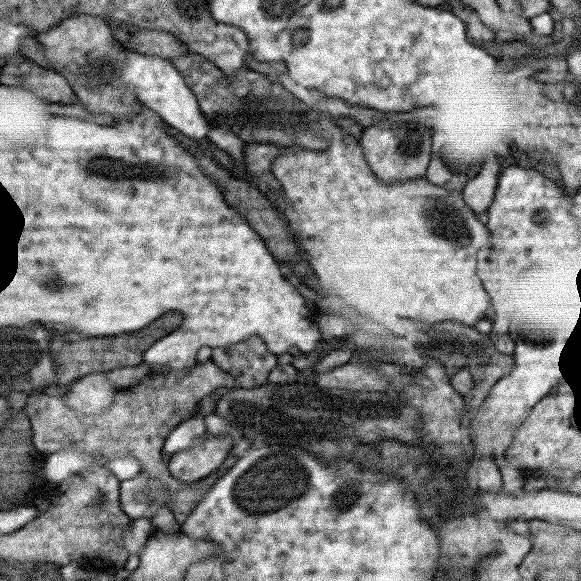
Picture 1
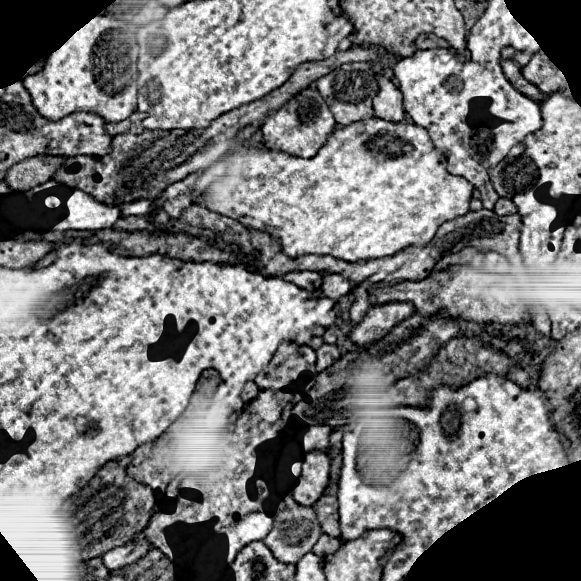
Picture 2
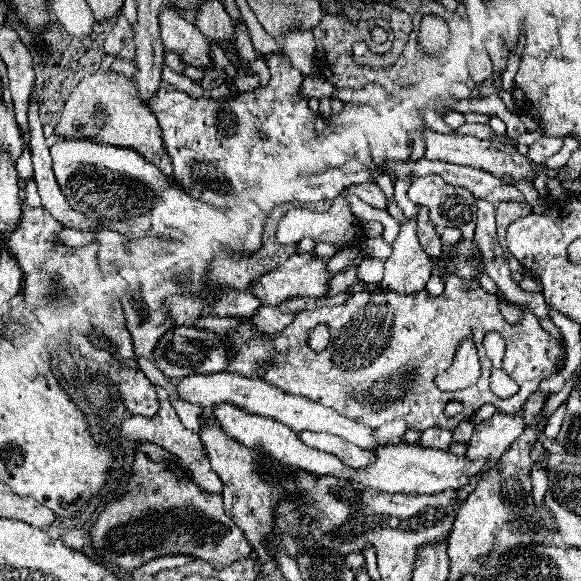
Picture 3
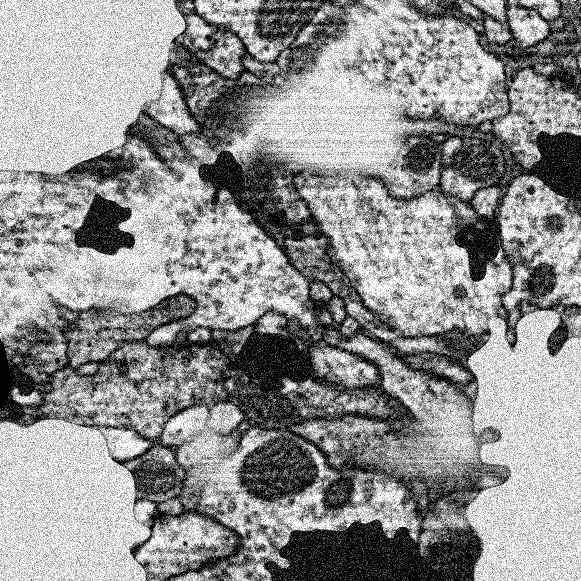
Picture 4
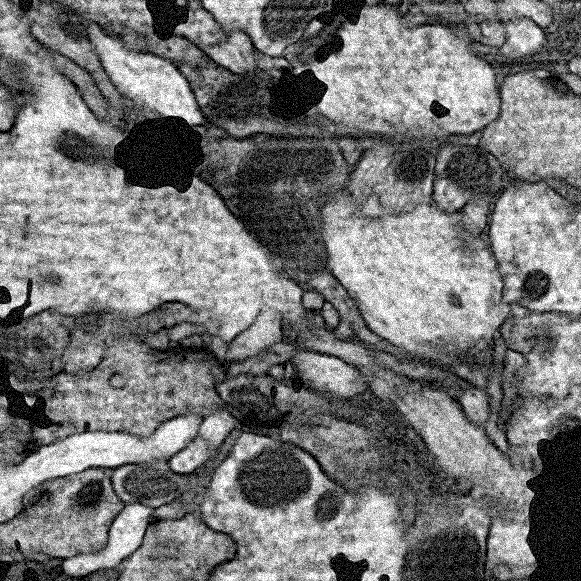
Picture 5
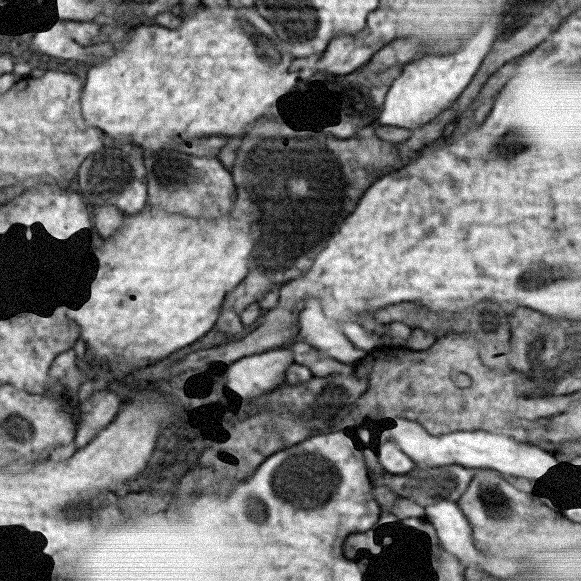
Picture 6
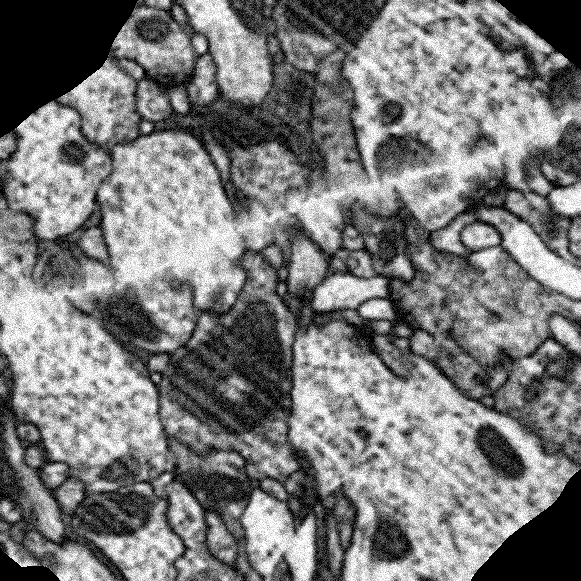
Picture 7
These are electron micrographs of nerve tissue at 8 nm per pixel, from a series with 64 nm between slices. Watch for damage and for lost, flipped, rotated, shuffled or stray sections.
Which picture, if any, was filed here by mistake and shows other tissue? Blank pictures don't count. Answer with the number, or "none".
3

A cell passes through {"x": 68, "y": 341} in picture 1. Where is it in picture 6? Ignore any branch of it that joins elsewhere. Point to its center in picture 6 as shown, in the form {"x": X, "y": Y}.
{"x": 485, "y": 321}

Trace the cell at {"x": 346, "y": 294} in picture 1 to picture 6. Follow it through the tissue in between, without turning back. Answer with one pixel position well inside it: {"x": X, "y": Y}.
{"x": 158, "y": 283}

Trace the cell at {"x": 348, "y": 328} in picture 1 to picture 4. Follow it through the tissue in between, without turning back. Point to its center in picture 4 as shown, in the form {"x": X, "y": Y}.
{"x": 336, "y": 307}

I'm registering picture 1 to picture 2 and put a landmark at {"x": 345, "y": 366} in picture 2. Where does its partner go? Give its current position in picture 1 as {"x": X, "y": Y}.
{"x": 292, "y": 394}

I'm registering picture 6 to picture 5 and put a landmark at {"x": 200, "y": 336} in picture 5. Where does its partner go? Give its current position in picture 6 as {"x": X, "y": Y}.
{"x": 380, "y": 336}

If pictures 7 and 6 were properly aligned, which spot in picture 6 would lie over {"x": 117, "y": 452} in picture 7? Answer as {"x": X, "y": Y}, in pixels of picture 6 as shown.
{"x": 251, "y": 62}

